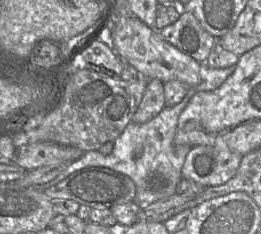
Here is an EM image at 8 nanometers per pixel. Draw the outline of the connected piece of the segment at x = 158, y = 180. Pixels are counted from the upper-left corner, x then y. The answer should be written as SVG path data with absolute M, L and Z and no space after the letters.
M201 63L200 84L192 88L187 88L187 93L180 103L172 107L165 106L160 113L150 121L143 124L137 124L131 121L123 132L113 141L113 150L109 155L103 155L98 150L84 152L80 158L72 162L53 180L44 184L36 184L28 188L44 191L79 170L89 167L105 167L122 173L133 180L136 186L134 202L140 206L167 199L176 194L177 186L182 180L181 170L185 158L192 148L188 145L176 145L174 142L179 115L196 92L213 91L217 89L234 72L234 68L235 66L211 68L205 63Z

